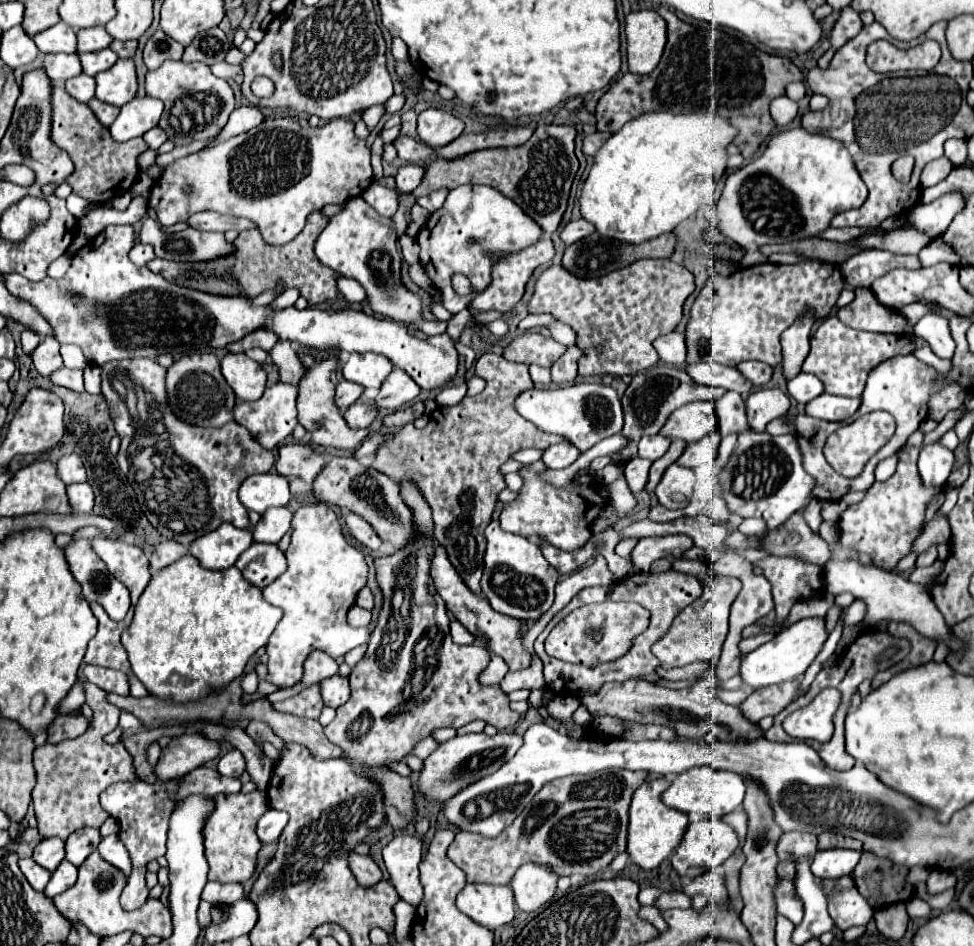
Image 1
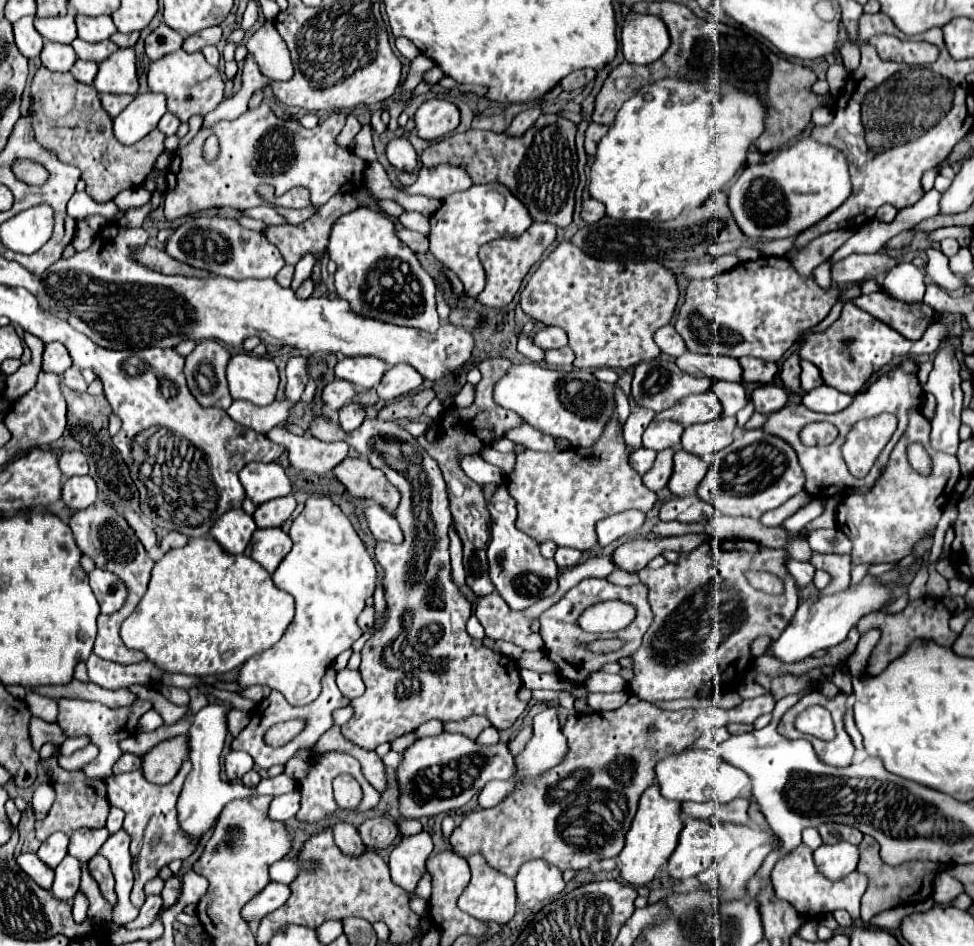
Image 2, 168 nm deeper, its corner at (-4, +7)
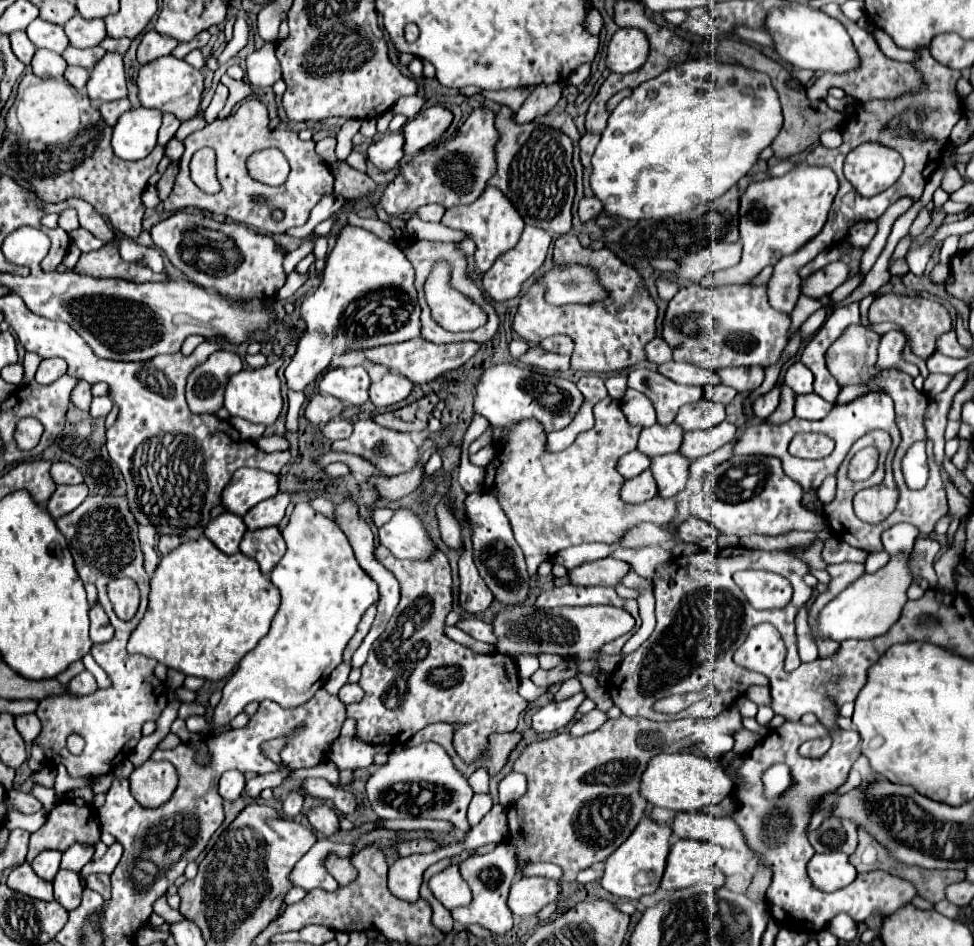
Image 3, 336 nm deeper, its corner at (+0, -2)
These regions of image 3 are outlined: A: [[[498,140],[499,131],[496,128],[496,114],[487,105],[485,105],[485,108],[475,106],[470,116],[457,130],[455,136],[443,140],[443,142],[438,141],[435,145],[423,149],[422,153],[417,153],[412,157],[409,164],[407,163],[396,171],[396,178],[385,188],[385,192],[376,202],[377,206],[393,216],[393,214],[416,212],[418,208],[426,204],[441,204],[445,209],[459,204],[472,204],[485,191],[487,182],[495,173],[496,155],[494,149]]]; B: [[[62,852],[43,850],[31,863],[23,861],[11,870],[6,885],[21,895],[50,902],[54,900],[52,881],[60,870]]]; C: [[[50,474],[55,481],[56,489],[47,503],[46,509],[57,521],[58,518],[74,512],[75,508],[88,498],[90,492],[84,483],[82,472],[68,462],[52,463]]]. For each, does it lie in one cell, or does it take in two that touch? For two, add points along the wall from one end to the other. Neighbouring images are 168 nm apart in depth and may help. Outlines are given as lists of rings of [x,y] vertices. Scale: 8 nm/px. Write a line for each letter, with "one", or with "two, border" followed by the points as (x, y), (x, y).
A: one
B: two, border (31, 863), (32, 870), (36, 875), (51, 882)
C: two, border (83, 483), (69, 484), (56, 485)

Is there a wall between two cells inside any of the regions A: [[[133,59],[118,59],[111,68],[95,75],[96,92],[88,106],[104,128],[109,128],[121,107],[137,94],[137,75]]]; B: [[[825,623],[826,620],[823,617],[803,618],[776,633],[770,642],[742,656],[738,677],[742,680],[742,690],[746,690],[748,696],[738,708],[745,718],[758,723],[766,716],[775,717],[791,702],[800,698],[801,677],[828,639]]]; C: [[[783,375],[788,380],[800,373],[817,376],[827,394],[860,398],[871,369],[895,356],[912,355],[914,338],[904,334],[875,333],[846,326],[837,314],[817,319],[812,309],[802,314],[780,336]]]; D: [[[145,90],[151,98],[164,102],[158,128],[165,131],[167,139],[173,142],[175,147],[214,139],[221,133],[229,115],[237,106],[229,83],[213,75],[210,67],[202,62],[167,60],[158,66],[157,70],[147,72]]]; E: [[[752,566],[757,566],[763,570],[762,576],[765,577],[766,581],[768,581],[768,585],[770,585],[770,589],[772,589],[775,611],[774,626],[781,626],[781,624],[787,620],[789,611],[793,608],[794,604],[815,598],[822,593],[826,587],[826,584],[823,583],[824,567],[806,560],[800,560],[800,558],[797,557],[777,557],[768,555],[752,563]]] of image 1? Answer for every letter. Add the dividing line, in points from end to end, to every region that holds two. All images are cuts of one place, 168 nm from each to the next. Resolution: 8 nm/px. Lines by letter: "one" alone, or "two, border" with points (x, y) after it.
A: two, border (93, 97), (101, 99), (106, 103), (114, 104), (119, 109)
B: two, border (800, 677), (782, 681), (778, 684), (767, 685), (748, 693)
C: two, border (819, 320), (810, 335), (809, 350), (800, 366), (802, 372)
D: one
E: one

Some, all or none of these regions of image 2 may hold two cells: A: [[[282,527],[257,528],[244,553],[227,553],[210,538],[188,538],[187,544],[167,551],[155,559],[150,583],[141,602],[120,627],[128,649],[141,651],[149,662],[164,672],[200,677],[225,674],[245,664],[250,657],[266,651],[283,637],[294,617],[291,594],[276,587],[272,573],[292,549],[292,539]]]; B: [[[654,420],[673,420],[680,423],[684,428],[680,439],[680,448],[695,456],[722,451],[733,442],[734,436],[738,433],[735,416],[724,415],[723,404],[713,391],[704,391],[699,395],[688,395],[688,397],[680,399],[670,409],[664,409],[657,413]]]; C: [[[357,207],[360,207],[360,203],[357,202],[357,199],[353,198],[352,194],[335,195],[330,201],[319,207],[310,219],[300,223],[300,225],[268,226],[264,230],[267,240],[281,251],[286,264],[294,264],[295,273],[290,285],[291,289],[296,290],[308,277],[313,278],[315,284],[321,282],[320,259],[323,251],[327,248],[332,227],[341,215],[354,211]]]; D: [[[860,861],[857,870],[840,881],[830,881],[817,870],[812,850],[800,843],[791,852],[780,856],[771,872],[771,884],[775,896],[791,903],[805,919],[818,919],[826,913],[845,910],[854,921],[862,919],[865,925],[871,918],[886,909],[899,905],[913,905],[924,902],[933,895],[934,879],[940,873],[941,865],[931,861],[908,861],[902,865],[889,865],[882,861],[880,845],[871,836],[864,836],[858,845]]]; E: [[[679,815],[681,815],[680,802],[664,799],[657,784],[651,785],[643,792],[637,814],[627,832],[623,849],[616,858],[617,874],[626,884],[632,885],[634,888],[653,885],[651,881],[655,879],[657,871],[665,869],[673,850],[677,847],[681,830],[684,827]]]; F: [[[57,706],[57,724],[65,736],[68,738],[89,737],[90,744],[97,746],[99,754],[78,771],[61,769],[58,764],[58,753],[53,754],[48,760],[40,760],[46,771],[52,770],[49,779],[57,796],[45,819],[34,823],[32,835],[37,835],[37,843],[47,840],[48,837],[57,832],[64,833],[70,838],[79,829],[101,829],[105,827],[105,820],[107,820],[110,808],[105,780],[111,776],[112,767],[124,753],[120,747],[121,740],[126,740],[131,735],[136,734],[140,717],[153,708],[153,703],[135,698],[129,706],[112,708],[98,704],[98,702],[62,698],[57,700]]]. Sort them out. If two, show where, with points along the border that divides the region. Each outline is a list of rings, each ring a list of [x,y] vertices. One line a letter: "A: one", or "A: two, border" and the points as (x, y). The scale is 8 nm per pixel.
A: two, border (243, 553), (253, 558), (271, 574)
B: two, border (723, 415), (706, 422), (691, 424), (684, 428)
C: two, border (294, 264), (306, 253), (312, 253), (315, 256), (315, 263), (310, 276)
D: two, border (856, 870), (859, 870), (867, 877), (867, 885), (859, 902), (860, 917)
E: one
F: two, border (80, 769), (89, 778), (101, 778), (104, 780)

